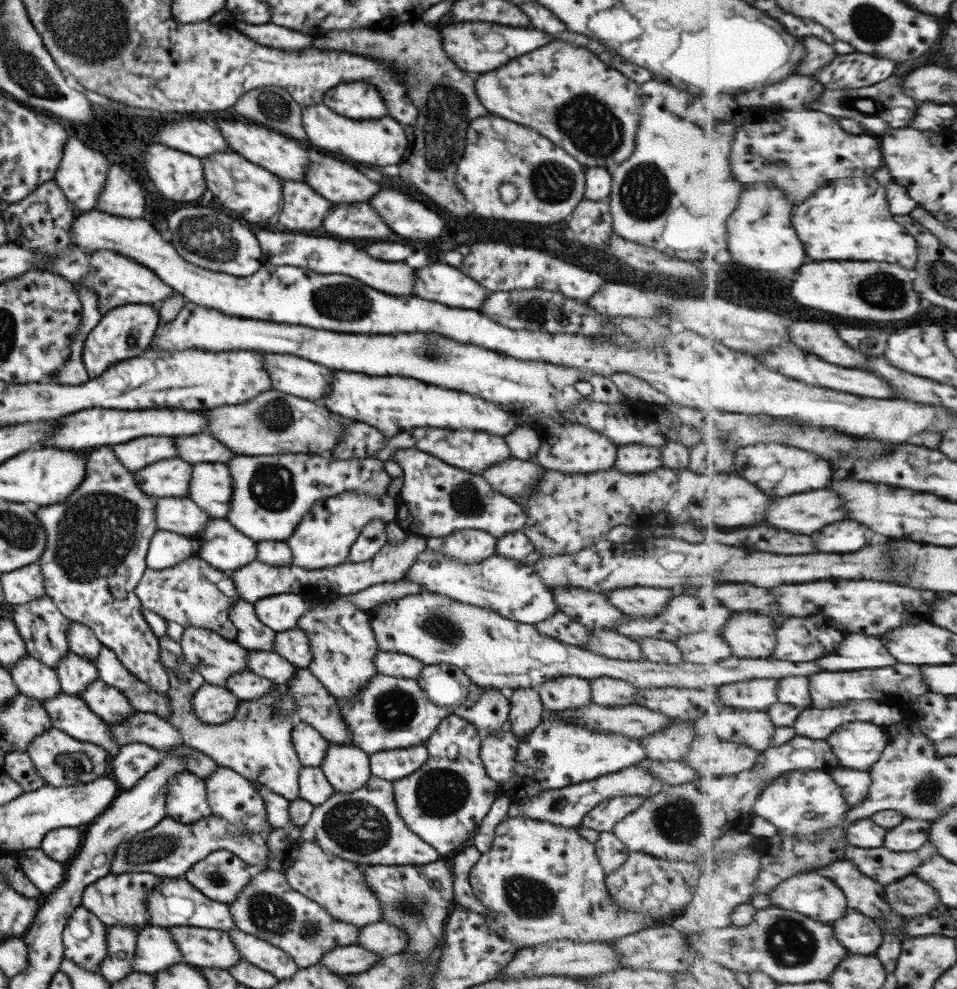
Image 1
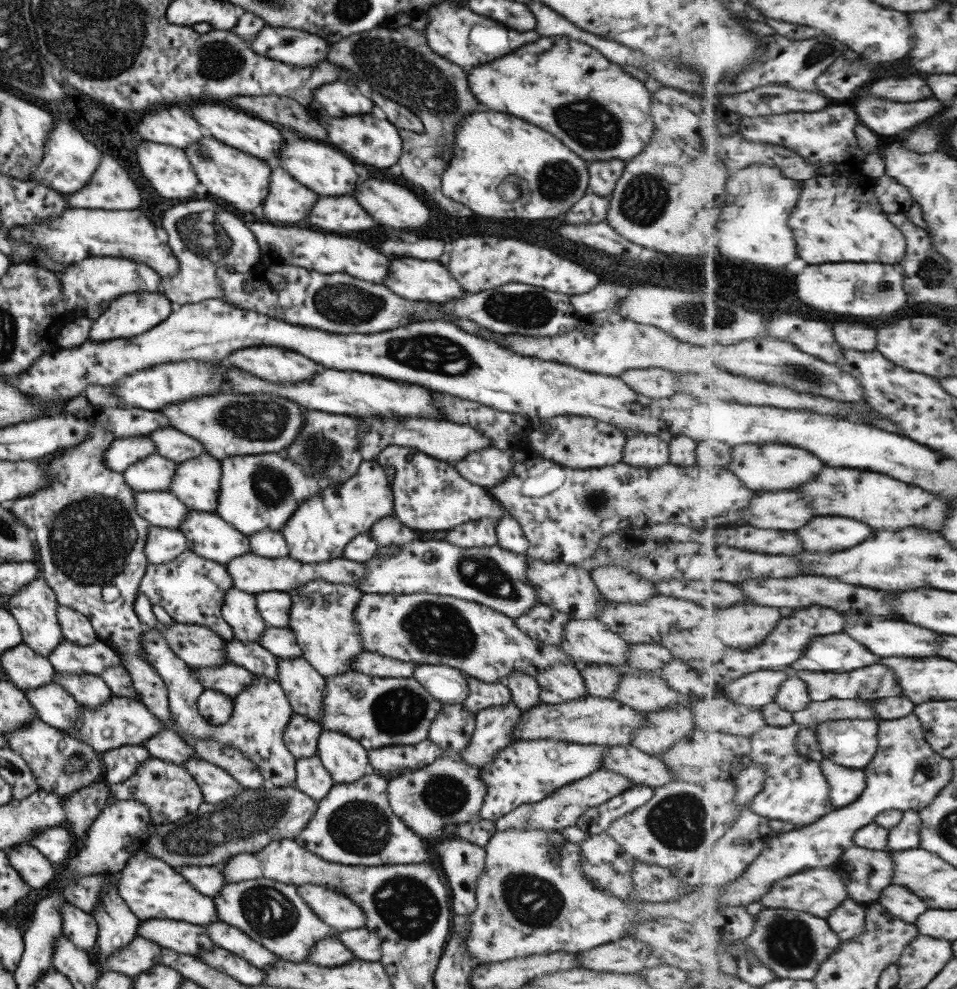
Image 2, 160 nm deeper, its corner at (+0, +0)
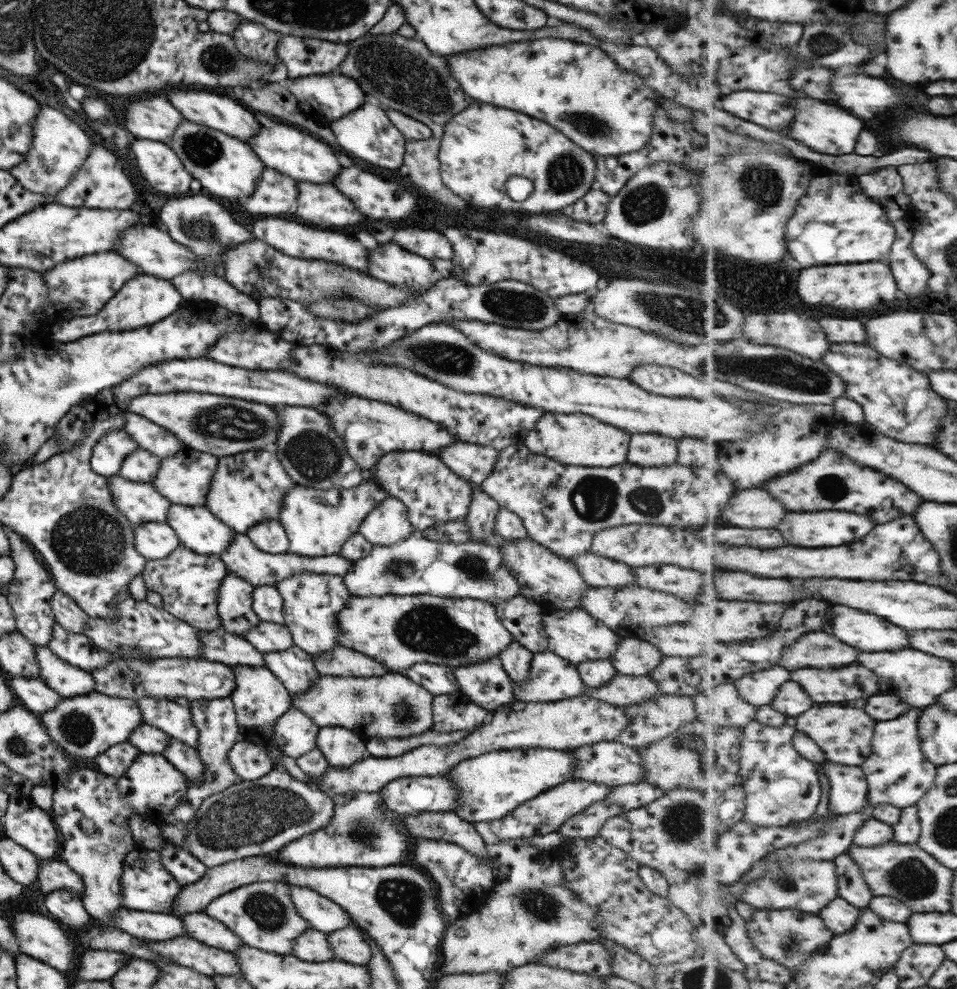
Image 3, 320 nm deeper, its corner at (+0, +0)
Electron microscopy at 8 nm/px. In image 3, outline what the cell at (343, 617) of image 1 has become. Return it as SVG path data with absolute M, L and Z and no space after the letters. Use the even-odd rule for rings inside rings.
M301 571L289 578L281 579L276 584L282 598L284 625L288 628L293 645L304 650L309 657L336 647L336 614L350 597L349 591L342 584L342 577Z

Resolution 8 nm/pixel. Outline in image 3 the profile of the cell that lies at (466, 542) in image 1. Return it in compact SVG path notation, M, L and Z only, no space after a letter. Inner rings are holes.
M471 485L471 500L465 516L466 525L470 530L471 542L480 542L494 532L495 515L500 506L482 491L480 485Z

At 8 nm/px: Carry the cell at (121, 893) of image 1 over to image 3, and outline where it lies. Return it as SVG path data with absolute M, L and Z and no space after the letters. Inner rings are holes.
M38 859L37 876L34 884L44 895L57 890L71 890L81 898L83 883L81 877L73 872L65 863L56 860Z

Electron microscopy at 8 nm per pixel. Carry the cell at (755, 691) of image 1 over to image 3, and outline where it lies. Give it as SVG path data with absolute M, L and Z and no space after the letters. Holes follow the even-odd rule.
M775 666L762 671L752 672L734 682L741 696L756 707L771 705L779 688L791 680L791 672L787 668Z

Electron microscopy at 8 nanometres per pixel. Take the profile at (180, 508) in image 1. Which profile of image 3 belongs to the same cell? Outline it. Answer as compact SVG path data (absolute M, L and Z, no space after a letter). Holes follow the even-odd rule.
M118 474L106 477L106 481L113 505L129 522L164 522L170 503L150 483L134 483Z

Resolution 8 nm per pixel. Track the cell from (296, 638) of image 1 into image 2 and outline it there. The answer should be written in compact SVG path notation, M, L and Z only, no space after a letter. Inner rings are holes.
M266 626L256 643L260 644L277 659L290 659L302 656L301 649L289 627L275 628Z

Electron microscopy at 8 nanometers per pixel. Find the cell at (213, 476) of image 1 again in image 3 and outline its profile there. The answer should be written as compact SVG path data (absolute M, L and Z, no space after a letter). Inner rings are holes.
M188 448L179 449L174 455L160 458L159 468L151 479L150 485L170 504L203 506L217 459L216 456L206 452Z

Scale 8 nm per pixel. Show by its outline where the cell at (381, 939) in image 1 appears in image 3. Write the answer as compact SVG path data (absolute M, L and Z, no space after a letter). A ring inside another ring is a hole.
M349 926L326 933L326 941L335 960L349 964L365 965L371 959L369 945L358 933L358 929Z

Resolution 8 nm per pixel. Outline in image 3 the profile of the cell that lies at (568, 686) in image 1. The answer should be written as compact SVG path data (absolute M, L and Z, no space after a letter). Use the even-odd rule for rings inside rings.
M551 651L536 652L532 653L525 680L513 684L512 700L547 703L573 698L584 688L575 665Z

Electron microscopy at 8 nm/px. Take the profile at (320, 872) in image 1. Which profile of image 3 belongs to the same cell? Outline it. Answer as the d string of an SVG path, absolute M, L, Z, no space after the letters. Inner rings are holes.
M288 885L289 899L309 929L328 933L353 926L352 918L337 904L301 885Z

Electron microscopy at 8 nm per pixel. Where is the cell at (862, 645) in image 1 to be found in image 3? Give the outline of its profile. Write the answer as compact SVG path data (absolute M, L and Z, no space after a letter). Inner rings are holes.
M807 632L801 640L785 648L781 666L799 668L843 668L857 662L857 650L827 632Z

